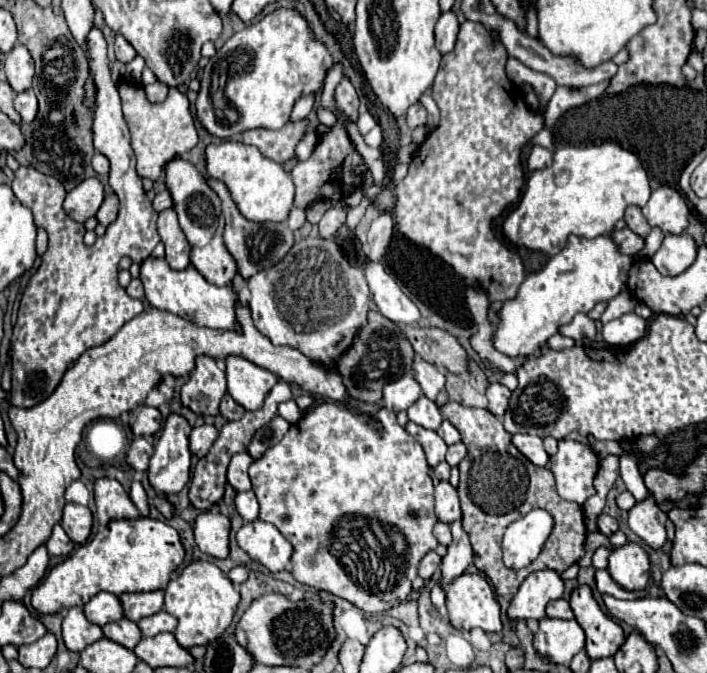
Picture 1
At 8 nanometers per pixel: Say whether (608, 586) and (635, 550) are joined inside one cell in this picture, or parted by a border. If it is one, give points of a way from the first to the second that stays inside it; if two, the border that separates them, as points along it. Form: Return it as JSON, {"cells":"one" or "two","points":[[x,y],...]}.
{"cells":"two","points":[[606,569],[610,573],[612,580],[614,580],[614,582],[616,582],[618,586],[621,586],[622,588],[629,590],[630,592],[645,591]]}

